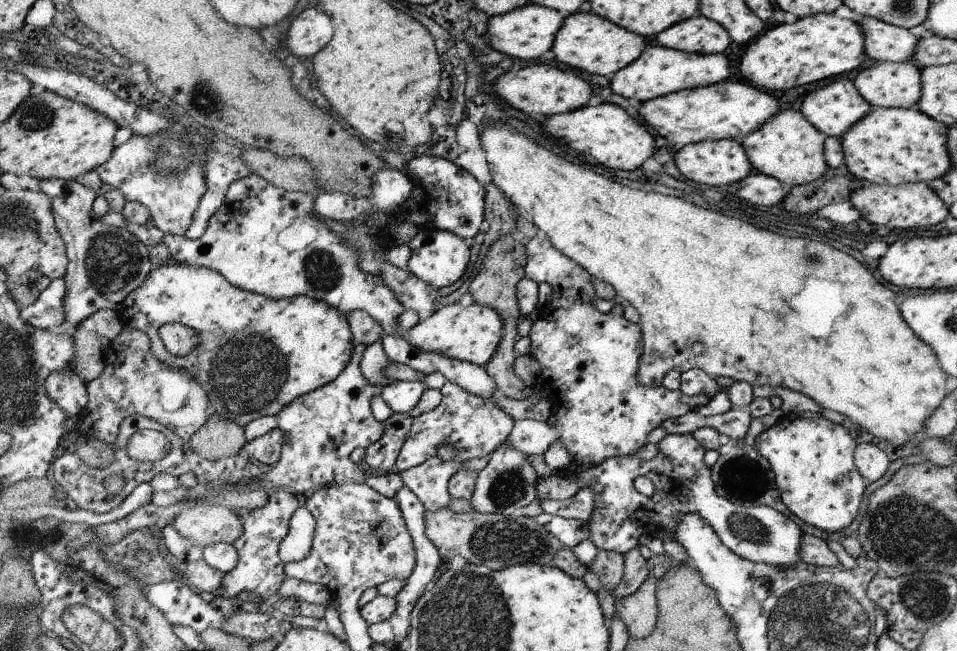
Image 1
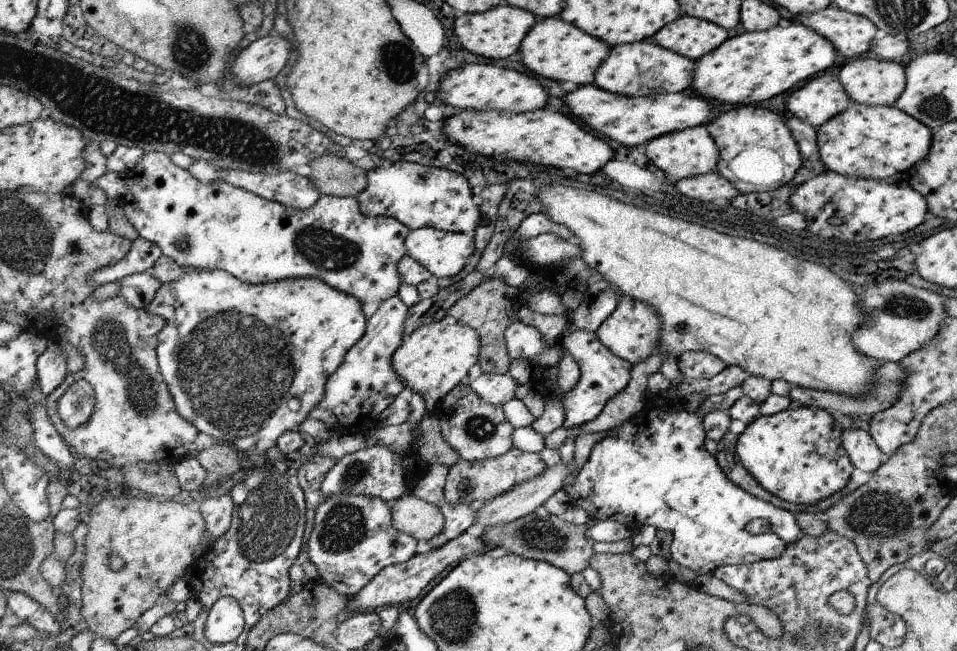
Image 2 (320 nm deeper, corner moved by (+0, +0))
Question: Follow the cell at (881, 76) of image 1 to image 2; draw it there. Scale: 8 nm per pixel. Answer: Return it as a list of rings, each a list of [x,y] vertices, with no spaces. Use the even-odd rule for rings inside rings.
[[[873,55],[856,57],[844,64],[839,74],[844,90],[854,103],[865,105],[892,106],[906,88],[907,78],[904,78],[904,68],[896,61],[884,60]]]

